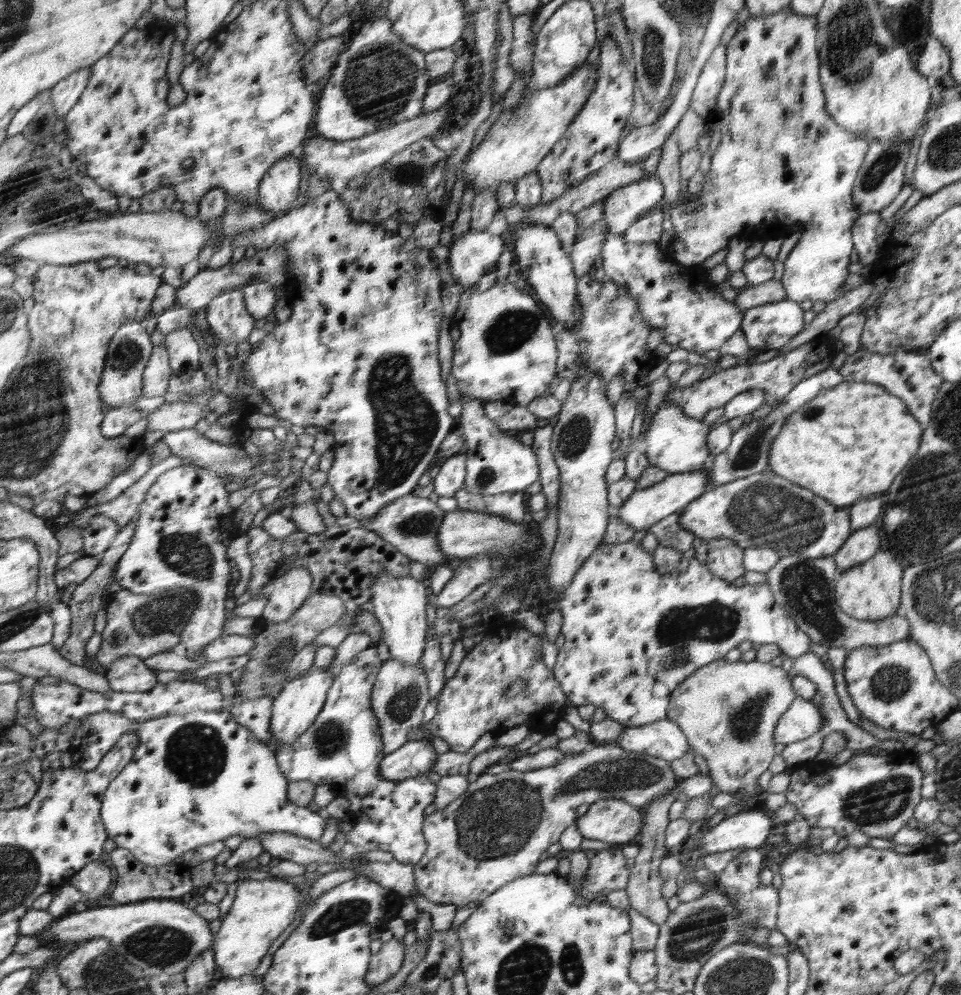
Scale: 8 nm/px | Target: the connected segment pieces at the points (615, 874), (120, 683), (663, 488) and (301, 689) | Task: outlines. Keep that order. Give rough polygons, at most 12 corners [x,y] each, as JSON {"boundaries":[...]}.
{"boundaries":[[[621,847],[597,851],[582,882],[566,875],[583,900],[626,888]],[[124,656],[109,668],[111,688],[146,692],[158,674],[140,656]],[[709,463],[637,488],[614,512],[635,532],[711,488]],[[316,667],[286,682],[272,736],[290,746],[315,723],[334,680]]]}

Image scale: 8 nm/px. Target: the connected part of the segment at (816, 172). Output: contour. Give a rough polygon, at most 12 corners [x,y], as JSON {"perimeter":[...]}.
{"perimeter":[[748,17],[671,209],[698,265],[798,226],[786,296],[830,303],[873,142],[818,82],[818,20]]}

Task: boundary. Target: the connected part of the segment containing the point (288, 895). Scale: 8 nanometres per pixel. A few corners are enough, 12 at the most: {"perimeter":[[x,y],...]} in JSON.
{"perimeter":[[240,876],[214,946],[250,975],[292,924],[297,880]]}

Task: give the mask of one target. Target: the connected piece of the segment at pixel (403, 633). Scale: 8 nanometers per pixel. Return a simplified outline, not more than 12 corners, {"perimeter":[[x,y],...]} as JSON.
{"perimeter":[[373,581],[371,609],[390,659],[415,666],[426,648],[426,586]]}

